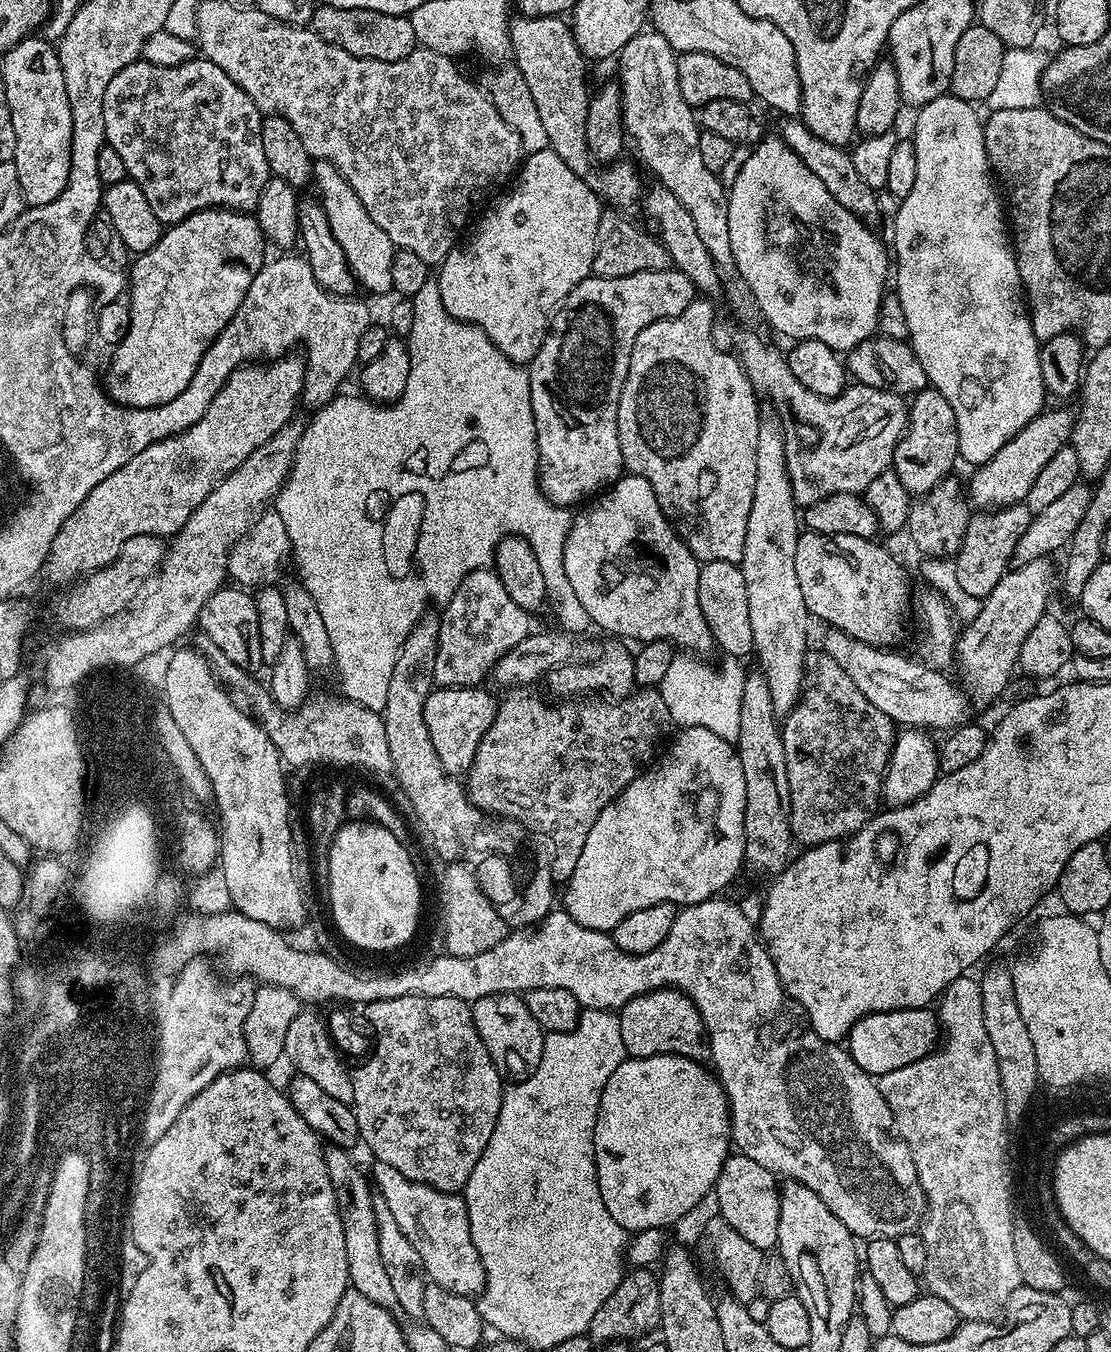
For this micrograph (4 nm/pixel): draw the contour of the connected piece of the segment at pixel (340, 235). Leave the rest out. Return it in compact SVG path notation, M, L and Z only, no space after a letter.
M329 160L315 161L312 166L312 175L314 188L316 184L317 190L315 191L324 208L330 230L338 246L342 246L348 259L348 265L352 267L352 275L358 281L359 287L365 288L368 292L391 293L390 266L394 262L397 248L390 242L386 230L382 230L382 226L378 226L378 222L374 222L370 214L366 214L366 206L362 206L358 194L350 190L350 182L342 178L342 174Z

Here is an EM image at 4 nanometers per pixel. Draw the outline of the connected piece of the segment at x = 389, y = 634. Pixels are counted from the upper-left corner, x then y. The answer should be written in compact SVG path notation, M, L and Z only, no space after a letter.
M429 278L426 286L418 290L416 296L411 297L414 310L413 329L406 337L410 350L410 378L406 382L406 390L395 400L385 406L377 404L363 395L344 396L337 394L332 401L323 408L315 409L312 421L304 425L304 432L297 444L296 456L293 458L288 479L281 486L279 495L274 500L274 510L286 522L286 534L290 534L294 568L300 571L299 583L312 595L318 606L318 614L322 614L322 622L326 622L326 634L330 634L332 647L332 662L334 672L340 675L339 691L355 704L366 706L370 710L383 713L386 706L386 694L390 691L390 674L394 674L394 662L398 658L398 650L410 630L429 611L428 603L437 600L443 606L452 599L458 586L474 570L489 567L496 559L496 545L505 536L521 536L525 542L536 551L538 562L548 578L547 603L552 604L556 616L560 619L559 627L565 633L577 634L593 627L590 614L582 602L578 602L578 594L574 594L574 586L570 586L570 578L566 578L564 565L564 551L566 538L572 525L573 513L558 504L551 504L544 491L540 489L540 455L536 441L536 427L534 426L534 410L530 402L530 378L528 368L517 366L482 329L474 324L456 320L442 306L442 294L439 283Z

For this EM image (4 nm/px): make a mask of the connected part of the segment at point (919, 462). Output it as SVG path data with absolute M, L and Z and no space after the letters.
M923 388L908 404L907 431L894 450L891 471L902 478L902 486L913 497L919 498L946 479L951 473L948 471L958 463L959 455L958 430L950 402L942 398L937 388Z

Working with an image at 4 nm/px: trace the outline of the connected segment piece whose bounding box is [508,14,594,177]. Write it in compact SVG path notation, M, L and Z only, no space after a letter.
M513 15L508 21L508 44L516 58L514 66L519 69L530 94L534 98L536 116L542 118L548 147L552 148L574 170L574 174L587 177L588 167L594 158L588 152L586 142L586 116L590 90L584 85L589 65L580 54L580 47L572 37L572 25L559 16Z

